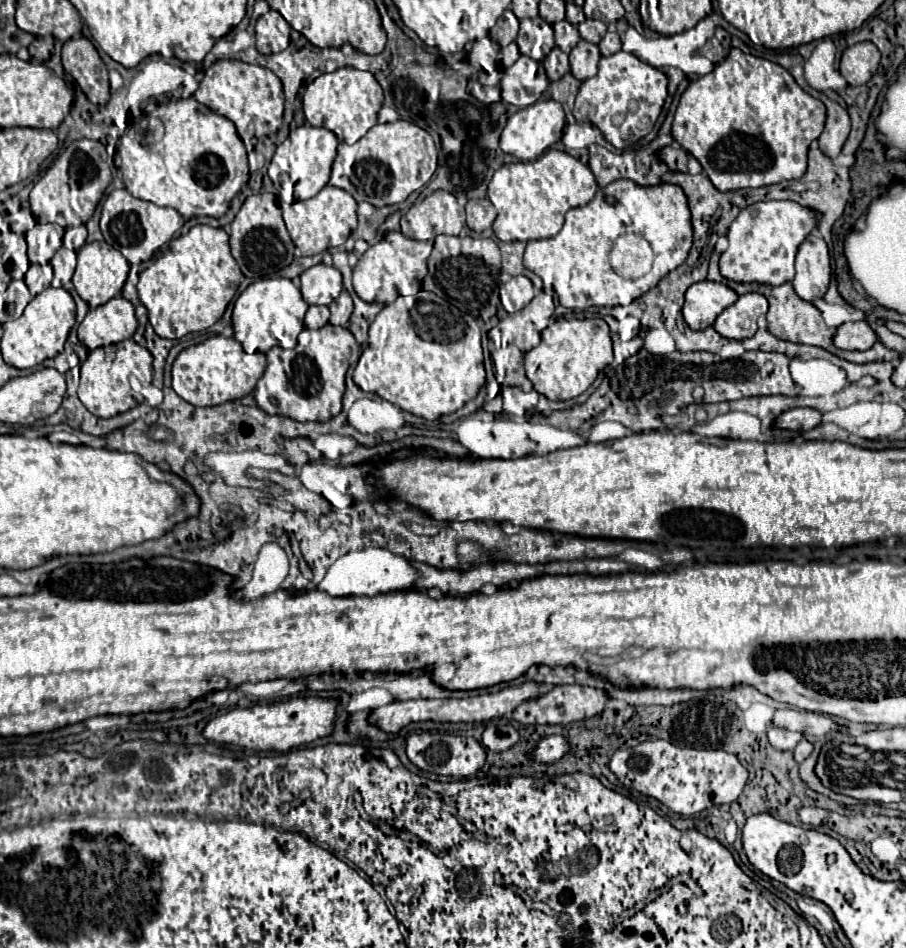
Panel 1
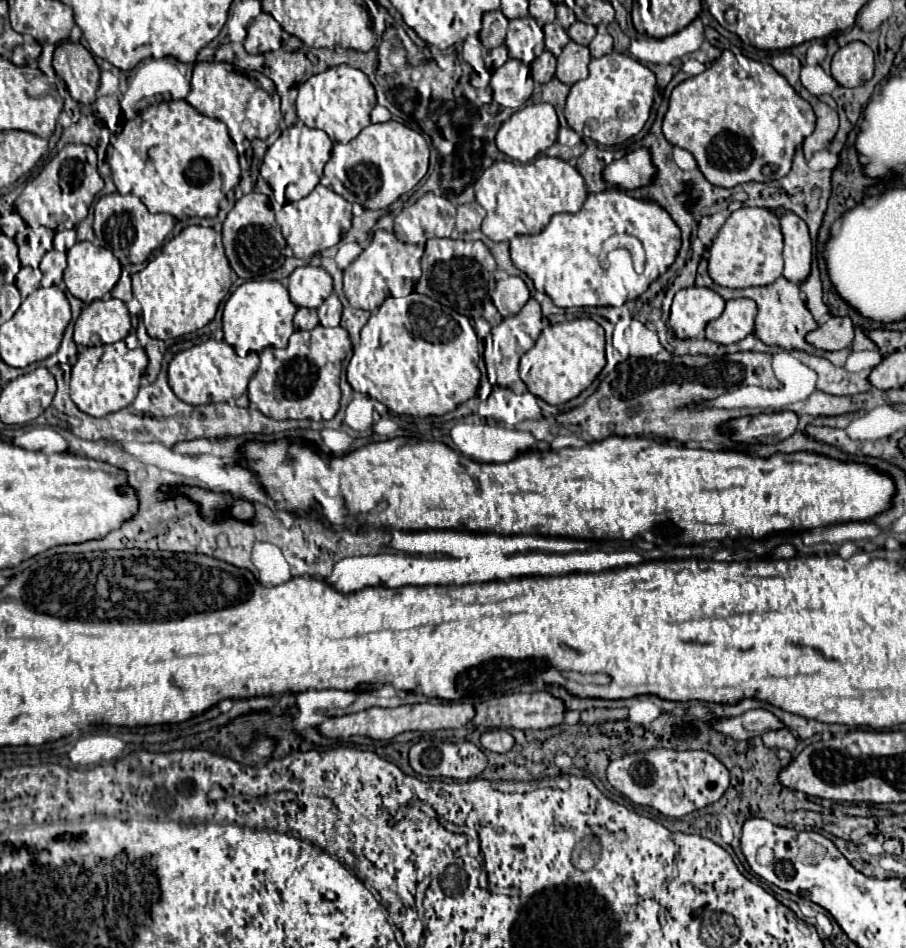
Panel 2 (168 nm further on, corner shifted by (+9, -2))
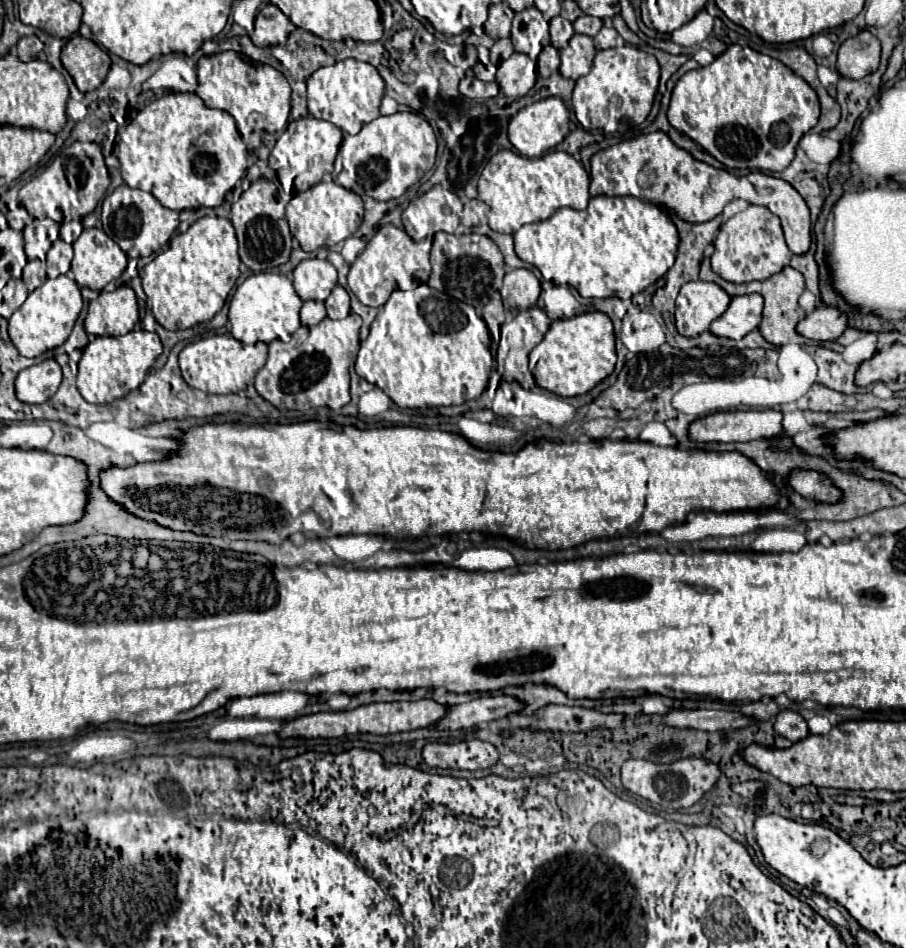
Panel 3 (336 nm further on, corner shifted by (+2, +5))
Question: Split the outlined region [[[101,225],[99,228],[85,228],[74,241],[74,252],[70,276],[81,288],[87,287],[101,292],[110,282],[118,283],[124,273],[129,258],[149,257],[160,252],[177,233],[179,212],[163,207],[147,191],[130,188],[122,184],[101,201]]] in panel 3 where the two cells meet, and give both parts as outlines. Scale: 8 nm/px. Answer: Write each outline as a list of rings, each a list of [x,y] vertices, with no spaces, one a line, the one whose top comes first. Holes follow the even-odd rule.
[[[122,184],[113,193],[106,195],[101,201],[100,227],[104,233],[115,241],[128,258],[149,257],[154,252],[160,252],[177,233],[180,219],[179,212],[163,207],[162,204],[147,191],[130,188]]]
[[[85,228],[82,234],[74,243],[74,252],[70,276],[81,288],[87,287],[94,291],[101,292],[110,282],[118,283],[119,278],[124,273],[128,256],[115,241],[112,241],[103,228]]]

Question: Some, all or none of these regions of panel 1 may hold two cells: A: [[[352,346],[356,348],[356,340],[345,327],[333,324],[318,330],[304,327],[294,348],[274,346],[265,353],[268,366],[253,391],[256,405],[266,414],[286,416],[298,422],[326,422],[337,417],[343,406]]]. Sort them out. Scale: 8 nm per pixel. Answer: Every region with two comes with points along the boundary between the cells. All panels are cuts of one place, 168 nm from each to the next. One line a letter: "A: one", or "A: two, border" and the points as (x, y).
A: one

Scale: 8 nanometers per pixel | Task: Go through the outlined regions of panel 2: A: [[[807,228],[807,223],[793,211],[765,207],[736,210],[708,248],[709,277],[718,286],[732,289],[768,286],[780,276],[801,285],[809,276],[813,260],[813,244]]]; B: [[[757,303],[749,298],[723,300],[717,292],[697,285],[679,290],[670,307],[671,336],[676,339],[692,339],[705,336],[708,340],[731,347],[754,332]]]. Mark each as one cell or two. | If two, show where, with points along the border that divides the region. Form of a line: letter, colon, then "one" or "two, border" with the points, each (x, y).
A: two, border (772, 210), (779, 220), (779, 227), (782, 233), (782, 275)
B: two, border (726, 301), (722, 312), (705, 327), (705, 335)

